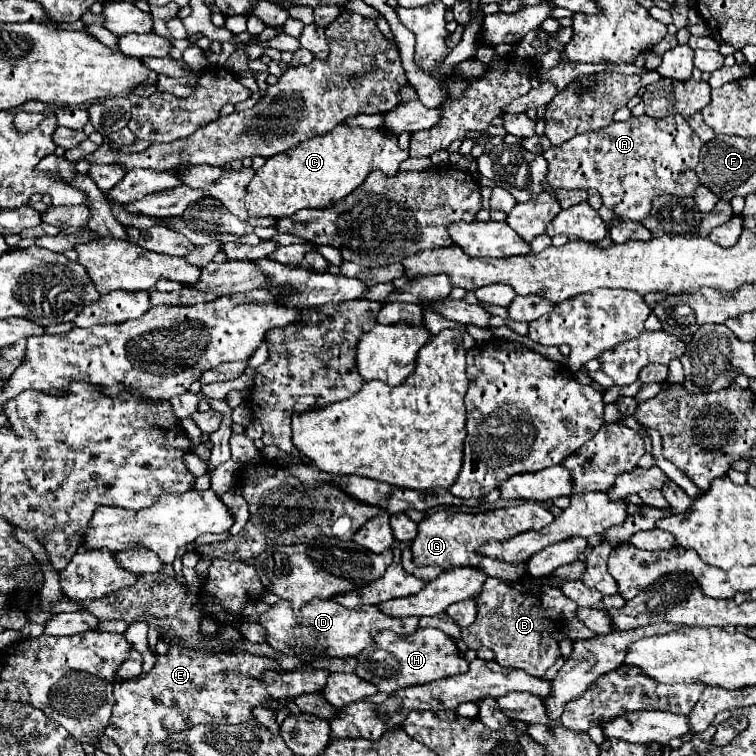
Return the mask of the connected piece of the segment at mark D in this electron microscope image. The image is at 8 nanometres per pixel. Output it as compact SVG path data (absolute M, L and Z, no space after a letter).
M290 601L276 603L268 613L260 617L260 625L266 629L266 641L280 653L298 657L304 663L314 663L316 659L336 659L336 657L356 657L366 647L374 645L372 631L390 629L398 635L410 637L418 629L420 617L390 617L382 613L376 605L362 605L346 609L336 601L310 601L298 611Z

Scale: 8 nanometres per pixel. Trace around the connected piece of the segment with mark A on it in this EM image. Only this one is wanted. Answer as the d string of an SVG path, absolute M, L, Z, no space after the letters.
M640 115L604 129L578 133L568 143L544 151L544 159L548 161L546 183L554 189L592 187L602 195L602 203L618 217L642 221L650 217L654 197L694 197L700 185L694 173L700 147L700 137L682 115L668 115L664 119Z

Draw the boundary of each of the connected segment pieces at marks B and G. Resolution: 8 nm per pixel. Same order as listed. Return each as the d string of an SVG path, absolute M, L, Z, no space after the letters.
M576 561L564 567L558 567L548 577L530 577L518 581L502 581L496 577L488 577L480 597L474 601L478 603L476 621L462 629L462 641L470 649L488 647L494 651L494 659L500 665L512 669L524 669L534 677L544 677L544 673L556 663L560 657L558 641L552 637L554 631L562 629L562 623L576 617L578 605L568 599L560 587L552 587L550 579L560 577L562 581L582 579L586 567L584 561Z
M522 503L516 507L494 509L484 513L452 513L452 511L436 511L428 515L418 525L418 535L412 541L412 555L418 567L440 567L450 569L454 565L470 565L476 567L482 561L482 553L478 551L484 543L496 539L506 541L530 529L544 529L554 521L554 515L544 509L540 503Z

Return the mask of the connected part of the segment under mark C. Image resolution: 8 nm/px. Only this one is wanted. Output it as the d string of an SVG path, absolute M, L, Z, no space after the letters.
M336 125L330 133L302 141L296 147L266 159L248 185L246 209L254 217L286 217L304 207L324 209L350 195L370 171L380 169L386 175L396 175L398 165L408 159L410 133L390 135L384 129Z

